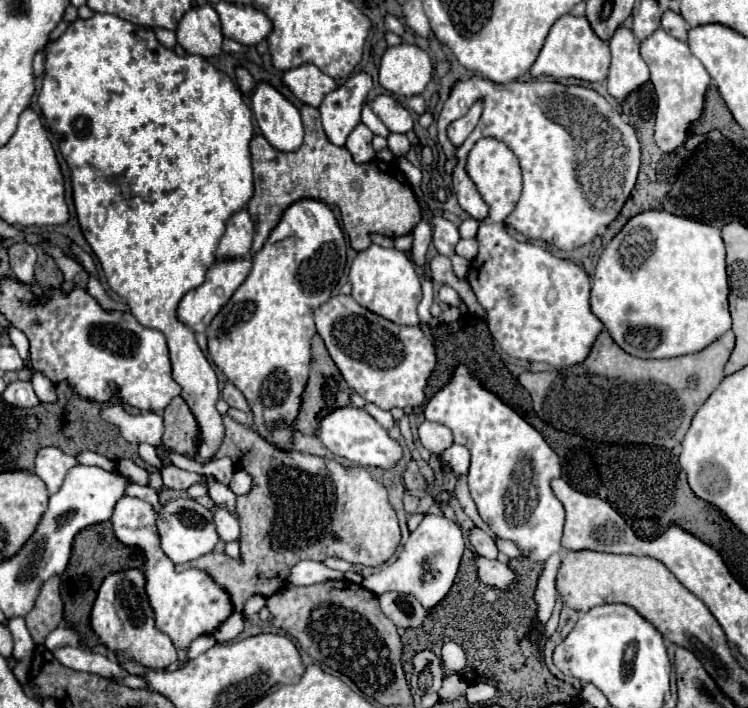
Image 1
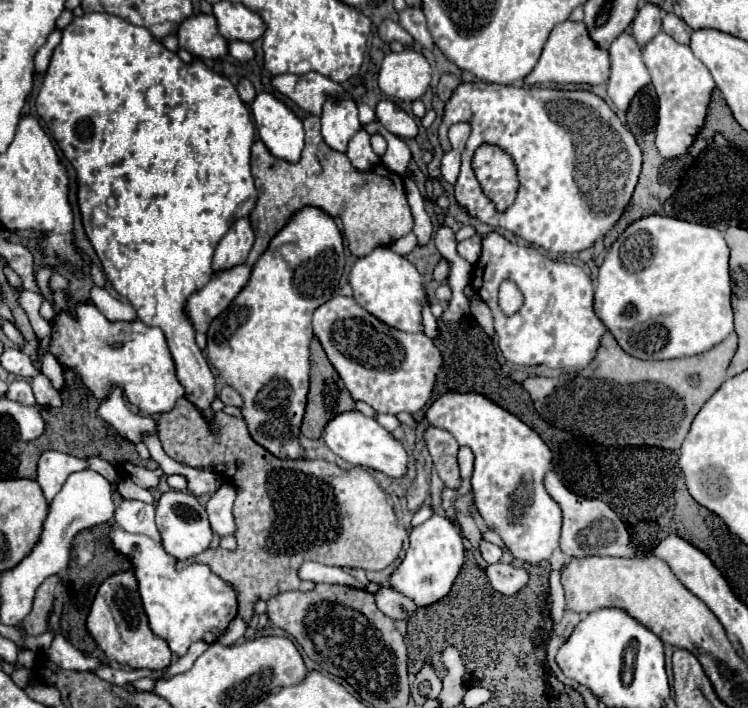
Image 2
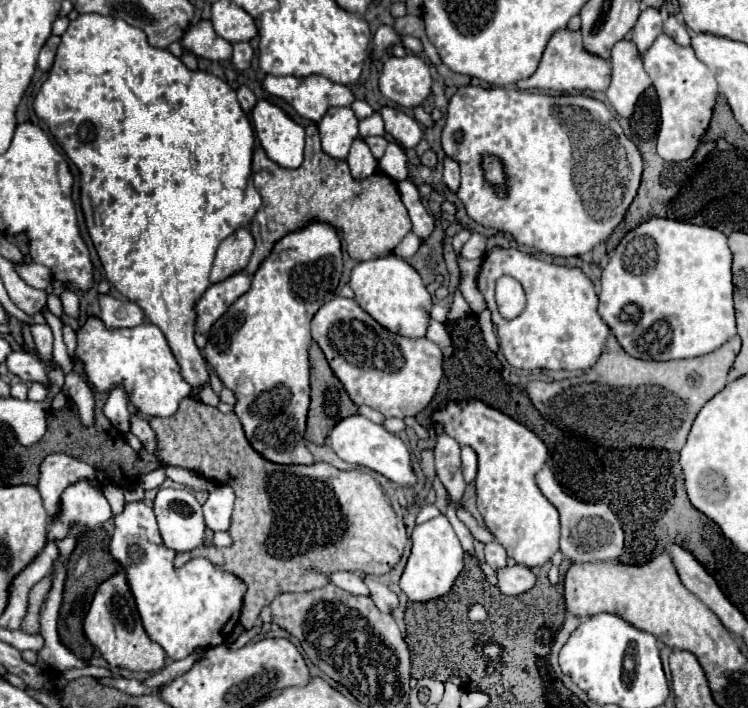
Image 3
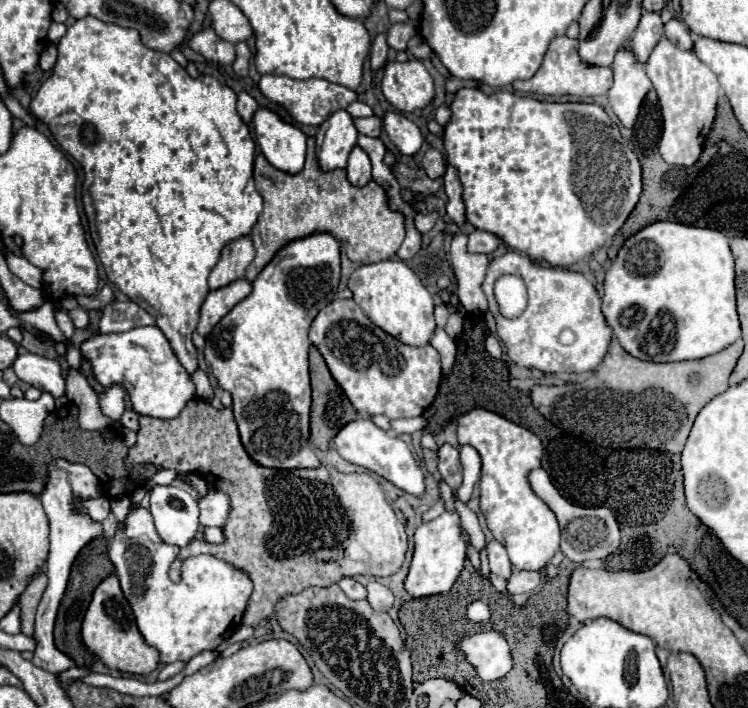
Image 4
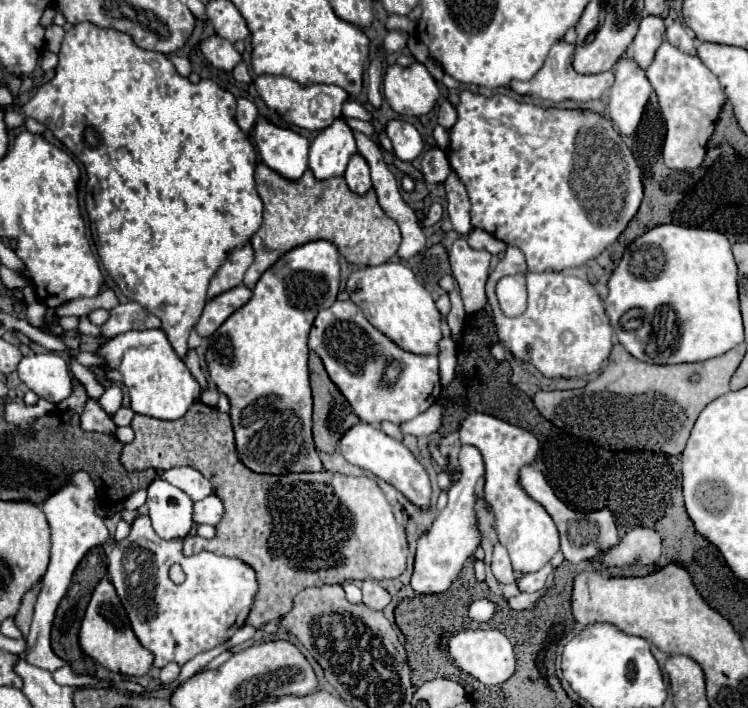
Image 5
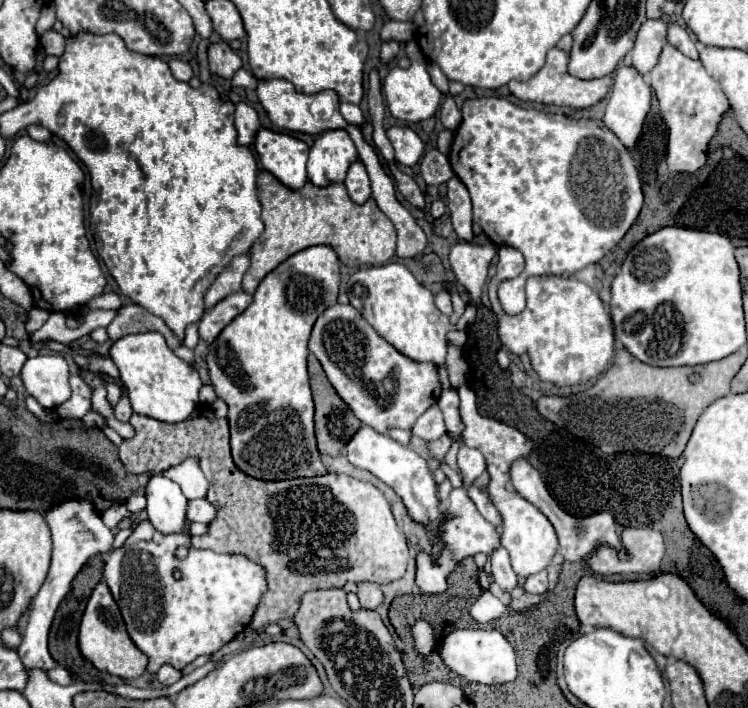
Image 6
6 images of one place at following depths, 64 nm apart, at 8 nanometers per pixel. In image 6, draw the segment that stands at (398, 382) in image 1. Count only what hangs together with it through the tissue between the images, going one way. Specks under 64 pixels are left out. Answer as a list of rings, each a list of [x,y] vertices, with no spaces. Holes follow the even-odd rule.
[[[334,304],[326,308],[312,330],[308,350],[320,360],[330,384],[334,386],[336,394],[348,404],[348,408],[354,412],[354,416],[374,428],[380,434],[388,434],[390,428],[402,428],[412,430],[416,420],[440,398],[440,380],[438,380],[438,368],[434,364],[420,364],[404,354],[400,354],[394,346],[390,346],[382,336],[376,334],[376,330],[362,318],[362,314],[350,306],[350,304]]]

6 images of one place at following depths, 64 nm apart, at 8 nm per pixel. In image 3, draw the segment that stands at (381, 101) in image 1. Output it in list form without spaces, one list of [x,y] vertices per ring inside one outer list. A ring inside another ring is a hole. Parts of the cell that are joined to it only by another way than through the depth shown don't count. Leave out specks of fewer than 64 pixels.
[[[382,108],[380,110],[384,124],[386,124],[386,132],[404,148],[416,148],[420,138],[422,138],[422,130],[418,126],[418,122],[414,118],[410,118],[408,114],[396,110],[396,108]]]

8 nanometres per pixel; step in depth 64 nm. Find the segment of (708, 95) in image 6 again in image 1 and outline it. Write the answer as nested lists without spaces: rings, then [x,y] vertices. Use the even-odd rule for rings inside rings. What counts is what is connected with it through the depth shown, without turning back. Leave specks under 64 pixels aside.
[[[658,28],[650,38],[640,44],[644,62],[650,68],[650,80],[656,90],[658,108],[656,108],[656,144],[662,152],[676,152],[688,138],[690,124],[696,122],[704,108],[704,94],[710,86],[710,74],[702,62],[690,52],[686,42],[668,36]]]

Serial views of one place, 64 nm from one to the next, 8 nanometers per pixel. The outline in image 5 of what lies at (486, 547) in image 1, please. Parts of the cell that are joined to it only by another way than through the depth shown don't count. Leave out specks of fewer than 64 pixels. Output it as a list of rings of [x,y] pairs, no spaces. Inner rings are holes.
[[[496,544],[494,548],[494,556],[492,556],[492,574],[496,576],[496,580],[500,584],[514,584],[516,576],[508,558],[508,552],[502,544]]]

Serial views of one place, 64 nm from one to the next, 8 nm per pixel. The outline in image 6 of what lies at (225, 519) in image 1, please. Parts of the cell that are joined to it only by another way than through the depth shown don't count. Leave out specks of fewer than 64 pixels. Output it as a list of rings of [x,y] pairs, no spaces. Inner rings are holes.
[[[188,500],[186,520],[188,522],[204,522],[208,524],[216,516],[216,506],[208,504],[208,500]]]

